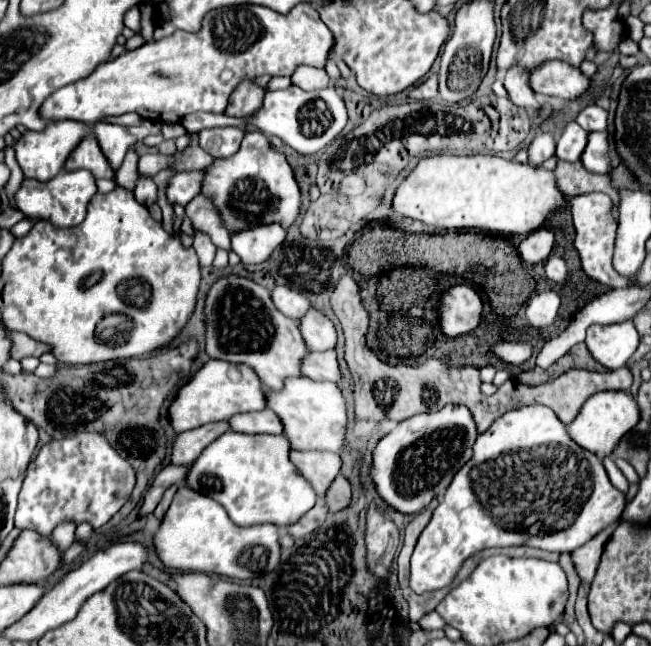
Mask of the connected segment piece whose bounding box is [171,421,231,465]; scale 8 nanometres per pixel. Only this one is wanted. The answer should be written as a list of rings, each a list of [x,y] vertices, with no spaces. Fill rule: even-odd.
[[[225,421],[225,423],[207,423],[205,427],[197,427],[193,431],[181,433],[175,439],[171,463],[175,463],[175,465],[191,465],[193,461],[197,461],[201,451],[205,451],[205,447],[209,447],[209,443],[213,443],[217,437],[221,437],[229,429],[231,427]]]

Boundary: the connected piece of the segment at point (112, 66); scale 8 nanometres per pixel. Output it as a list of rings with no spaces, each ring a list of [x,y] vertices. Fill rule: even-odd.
[[[301,3],[293,7],[287,15],[265,9],[261,5],[221,7],[205,17],[203,27],[197,33],[175,31],[173,35],[161,41],[145,43],[135,51],[125,51],[117,59],[99,65],[87,79],[61,87],[59,91],[47,97],[39,113],[43,119],[73,119],[87,125],[95,125],[101,117],[123,115],[123,113],[137,113],[143,119],[147,119],[147,111],[149,111],[149,113],[157,113],[159,119],[165,123],[167,121],[179,123],[181,117],[197,111],[223,113],[229,95],[245,79],[255,79],[261,75],[269,75],[269,77],[291,75],[297,65],[311,65],[325,69],[329,51],[333,47],[335,47],[333,33],[321,21],[317,9],[311,3]],[[225,69],[231,73],[229,79],[223,77]]]

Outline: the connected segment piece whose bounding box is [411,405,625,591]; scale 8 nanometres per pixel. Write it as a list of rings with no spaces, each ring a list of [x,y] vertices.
[[[541,405],[519,407],[499,417],[487,433],[477,437],[473,457],[453,477],[445,499],[433,511],[433,517],[423,529],[411,555],[411,589],[433,591],[451,585],[465,559],[489,547],[529,545],[557,553],[571,553],[605,527],[617,523],[624,509],[625,495],[611,485],[599,457],[569,439],[567,425],[555,415],[555,411]]]

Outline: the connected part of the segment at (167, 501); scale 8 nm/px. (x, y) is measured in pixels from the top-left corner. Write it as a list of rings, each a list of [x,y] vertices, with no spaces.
[[[173,485],[173,487],[169,487],[167,491],[165,491],[165,495],[163,495],[163,499],[161,499],[161,503],[157,505],[157,509],[153,511],[153,515],[161,521],[163,519],[163,515],[165,515],[165,511],[169,509],[169,505],[171,505],[171,501],[173,501],[173,495],[175,495],[175,491],[177,491],[177,487]]]

